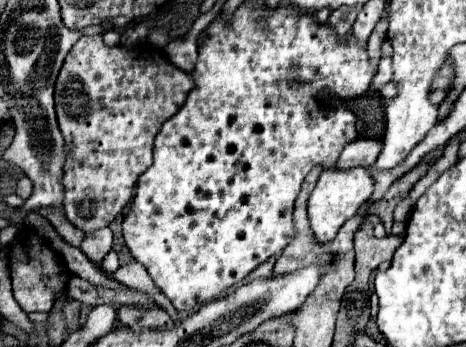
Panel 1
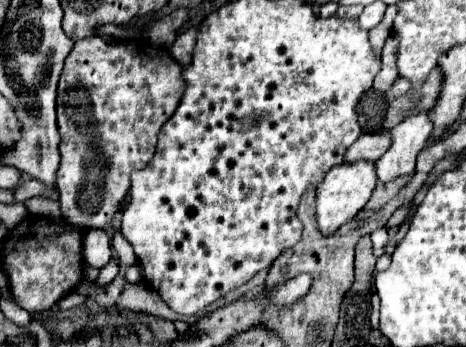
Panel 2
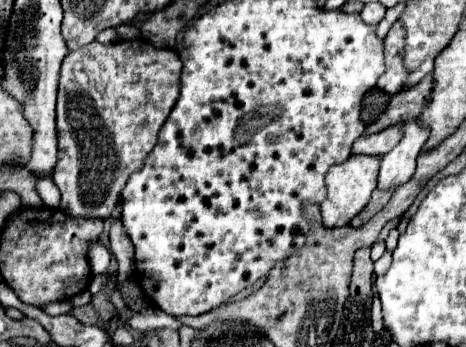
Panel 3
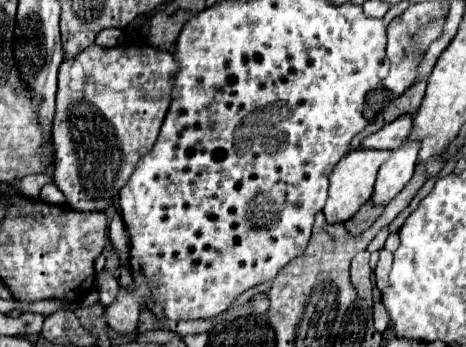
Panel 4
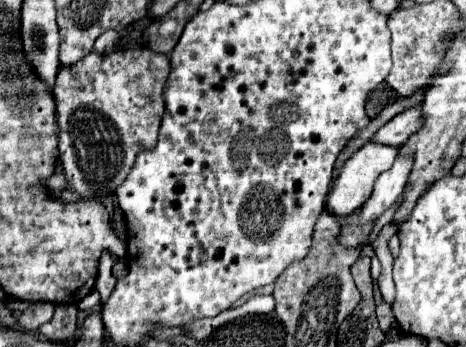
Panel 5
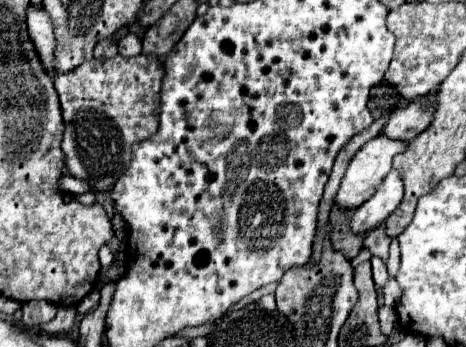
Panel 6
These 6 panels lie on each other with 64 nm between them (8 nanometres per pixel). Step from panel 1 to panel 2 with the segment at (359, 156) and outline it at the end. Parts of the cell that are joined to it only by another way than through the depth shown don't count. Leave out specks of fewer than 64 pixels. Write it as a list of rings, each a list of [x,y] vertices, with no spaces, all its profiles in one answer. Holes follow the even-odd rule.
[[[364,134],[360,136],[344,154],[344,162],[376,162],[382,152],[390,146],[390,136],[388,134]]]

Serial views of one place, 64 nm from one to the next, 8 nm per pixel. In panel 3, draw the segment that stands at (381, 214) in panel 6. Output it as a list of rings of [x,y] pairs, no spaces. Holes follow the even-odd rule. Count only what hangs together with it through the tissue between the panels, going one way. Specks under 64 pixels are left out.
[[[410,120],[402,124],[400,142],[380,160],[378,188],[382,190],[398,188],[412,178],[416,168],[416,156],[420,154],[428,136],[430,136],[430,130],[422,126],[418,120]]]

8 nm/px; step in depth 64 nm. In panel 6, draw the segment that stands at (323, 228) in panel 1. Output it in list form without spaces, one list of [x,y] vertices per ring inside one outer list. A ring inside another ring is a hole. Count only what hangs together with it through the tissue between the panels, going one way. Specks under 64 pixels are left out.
[[[376,136],[372,138],[368,144],[364,144],[364,148],[360,148],[360,152],[350,160],[348,164],[348,170],[342,178],[342,184],[338,188],[338,194],[336,194],[336,200],[334,204],[340,208],[340,210],[354,210],[358,208],[360,204],[364,204],[376,190],[376,186],[382,182],[382,178],[392,170],[392,158],[398,154],[398,152],[404,152],[404,146],[406,142],[396,142],[396,140],[388,140],[384,136]]]

